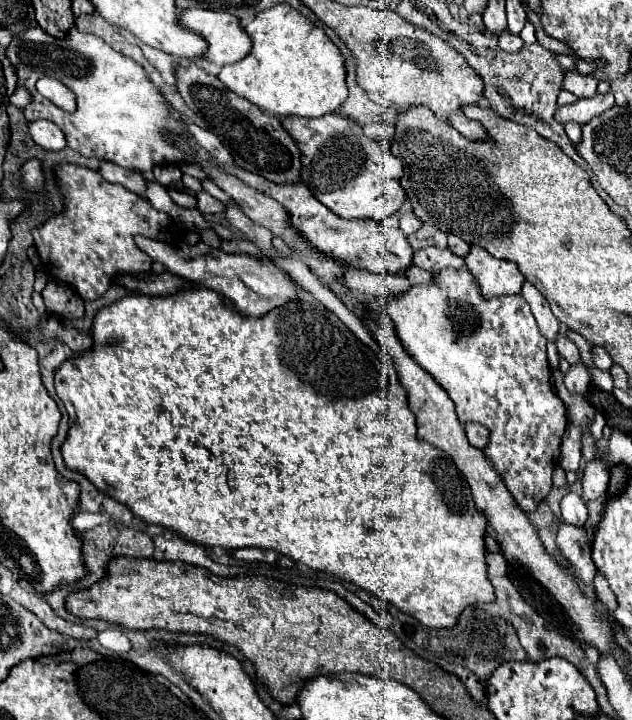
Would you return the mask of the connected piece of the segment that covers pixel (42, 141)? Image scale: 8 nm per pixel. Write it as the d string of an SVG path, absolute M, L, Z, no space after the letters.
M48 120L30 122L28 128L30 128L32 140L38 146L42 146L42 148L48 148L48 150L64 150L68 146L66 136L52 122L48 122Z

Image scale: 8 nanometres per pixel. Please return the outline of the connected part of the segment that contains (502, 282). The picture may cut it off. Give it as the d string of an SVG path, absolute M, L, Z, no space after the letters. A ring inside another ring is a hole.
M472 246L464 262L478 280L484 298L500 298L502 294L520 294L524 276L520 274L514 262L492 258L480 246Z

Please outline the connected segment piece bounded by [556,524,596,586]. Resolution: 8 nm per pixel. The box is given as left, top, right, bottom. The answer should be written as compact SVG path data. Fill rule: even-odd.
M560 524L558 534L556 534L556 544L558 544L560 554L576 570L576 576L580 578L580 582L590 586L596 576L596 566L590 558L590 544L586 542L586 528Z

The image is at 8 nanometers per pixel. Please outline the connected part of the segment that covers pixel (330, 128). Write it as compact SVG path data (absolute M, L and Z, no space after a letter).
M336 112L310 120L290 116L282 118L282 124L302 150L302 182L334 214L346 220L374 218L380 222L402 208L406 194L400 188L400 160L390 150L386 154L378 140L366 138L358 124Z

